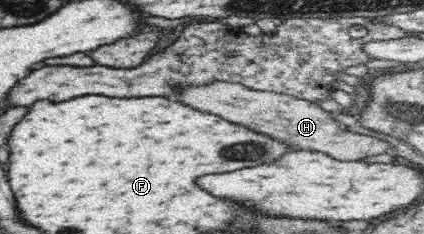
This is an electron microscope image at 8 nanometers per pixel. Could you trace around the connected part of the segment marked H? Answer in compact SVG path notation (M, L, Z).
M213 82L205 88L183 88L177 94L177 100L201 112L213 112L229 122L273 137L287 144L290 152L308 150L323 152L337 160L359 161L388 152L390 148L389 143L381 139L346 129L346 126L341 125L329 115L329 111L321 109L317 103L278 92L253 92L253 89L249 90L241 84Z

